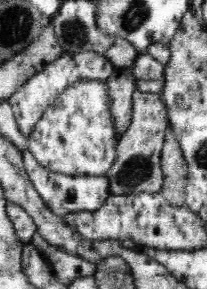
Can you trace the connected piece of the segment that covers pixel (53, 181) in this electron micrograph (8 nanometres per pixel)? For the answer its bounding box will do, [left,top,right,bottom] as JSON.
[22,147,110,216]

